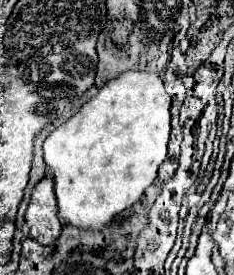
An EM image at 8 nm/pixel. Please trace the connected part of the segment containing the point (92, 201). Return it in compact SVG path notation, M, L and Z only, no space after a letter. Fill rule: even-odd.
M127 71L107 81L77 115L45 139L45 167L55 181L59 217L63 217L65 225L99 233L111 225L121 211L133 207L143 197L143 191L157 179L157 169L167 157L167 141L171 131L169 105L171 97L165 93L163 81L157 75Z

